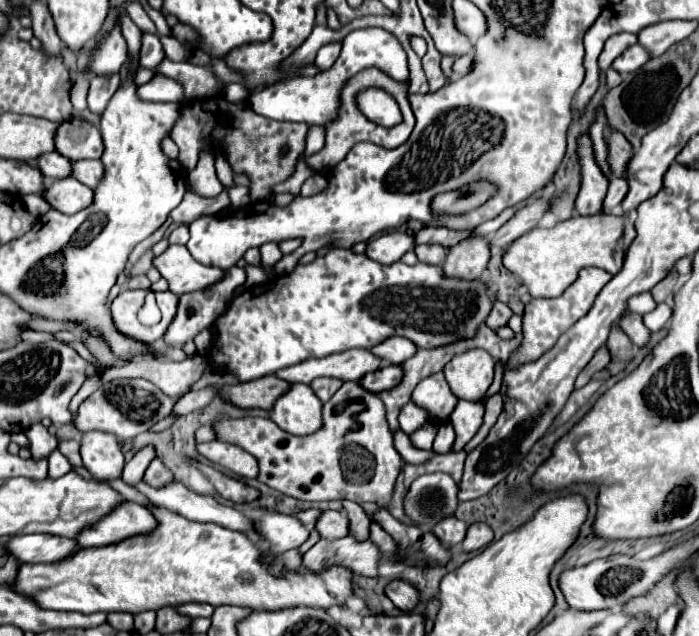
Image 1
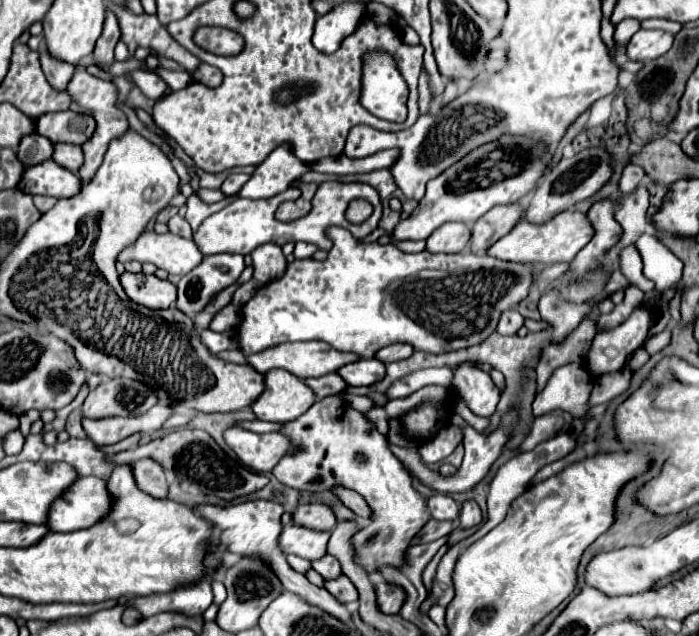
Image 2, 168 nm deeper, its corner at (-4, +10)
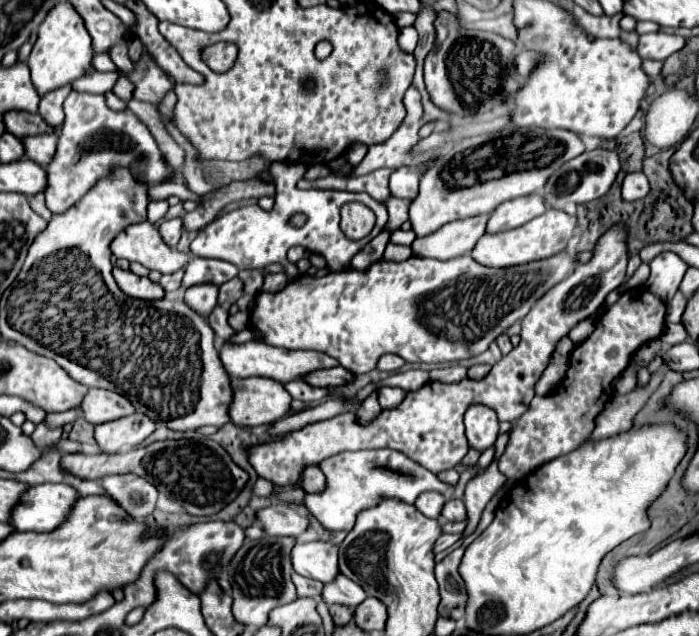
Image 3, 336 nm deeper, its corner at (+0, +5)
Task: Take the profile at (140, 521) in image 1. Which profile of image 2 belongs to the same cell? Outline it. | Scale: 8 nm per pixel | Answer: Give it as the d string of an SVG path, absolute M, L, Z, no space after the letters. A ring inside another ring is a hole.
M81 477L49 515L49 529L71 533L97 525L113 511L115 497L107 489L107 481L99 477Z

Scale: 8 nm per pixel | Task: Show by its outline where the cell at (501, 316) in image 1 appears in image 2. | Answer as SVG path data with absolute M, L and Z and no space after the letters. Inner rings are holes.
M511 307L511 309L507 309L507 311L501 313L497 331L503 333L503 335L515 335L515 333L519 331L521 325L523 325L523 317L521 317L521 313L519 313L515 307Z

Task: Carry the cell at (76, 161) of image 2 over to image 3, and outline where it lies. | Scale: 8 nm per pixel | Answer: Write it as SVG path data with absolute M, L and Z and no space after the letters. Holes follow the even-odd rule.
M49 132L49 134L35 134L35 136L25 136L21 138L21 144L25 148L25 156L33 162L37 162L39 166L45 166L45 162L49 162L49 158L53 158L55 148L57 148L57 134Z

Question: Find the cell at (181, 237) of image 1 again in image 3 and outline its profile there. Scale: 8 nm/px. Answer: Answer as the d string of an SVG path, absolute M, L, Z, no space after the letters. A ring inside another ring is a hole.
M171 218L171 220L163 220L161 226L159 226L159 234L163 238L163 242L169 246L169 248L175 248L181 234L183 234L183 224L181 224L181 218Z

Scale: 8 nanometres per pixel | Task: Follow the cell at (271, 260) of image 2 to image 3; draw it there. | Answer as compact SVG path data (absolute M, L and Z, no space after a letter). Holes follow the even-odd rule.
M267 274L265 282L263 282L263 290L265 292L279 292L287 286L289 278L285 274Z

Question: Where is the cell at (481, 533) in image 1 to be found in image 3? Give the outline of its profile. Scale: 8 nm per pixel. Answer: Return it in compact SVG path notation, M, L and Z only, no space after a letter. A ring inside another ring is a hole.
M449 500L445 502L441 510L441 518L447 522L457 522L459 518L465 518L465 516L467 516L467 510L465 510L463 500Z

